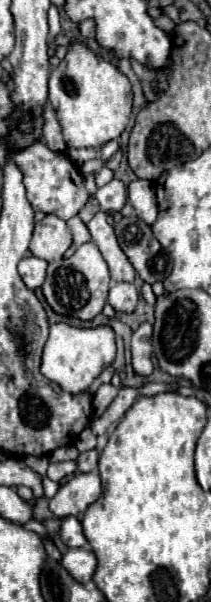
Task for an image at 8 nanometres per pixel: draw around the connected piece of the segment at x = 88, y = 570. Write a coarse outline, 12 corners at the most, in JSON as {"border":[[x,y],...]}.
{"border":[[74,548],[62,556],[62,566],[80,584],[92,580],[96,554]]}

